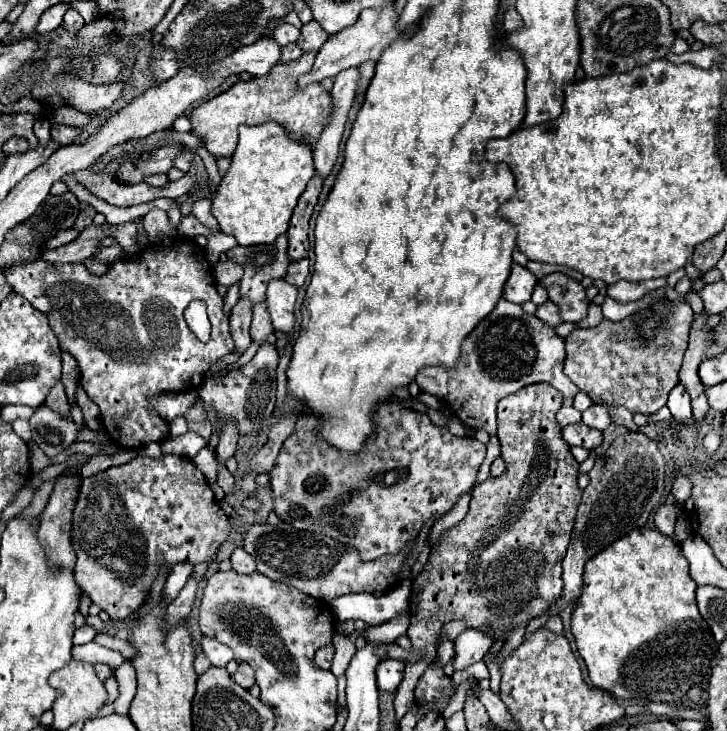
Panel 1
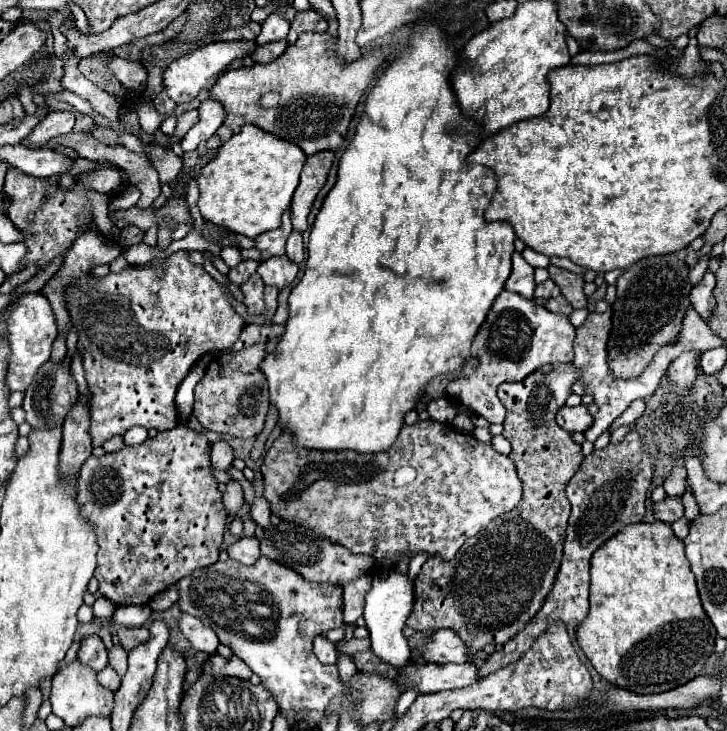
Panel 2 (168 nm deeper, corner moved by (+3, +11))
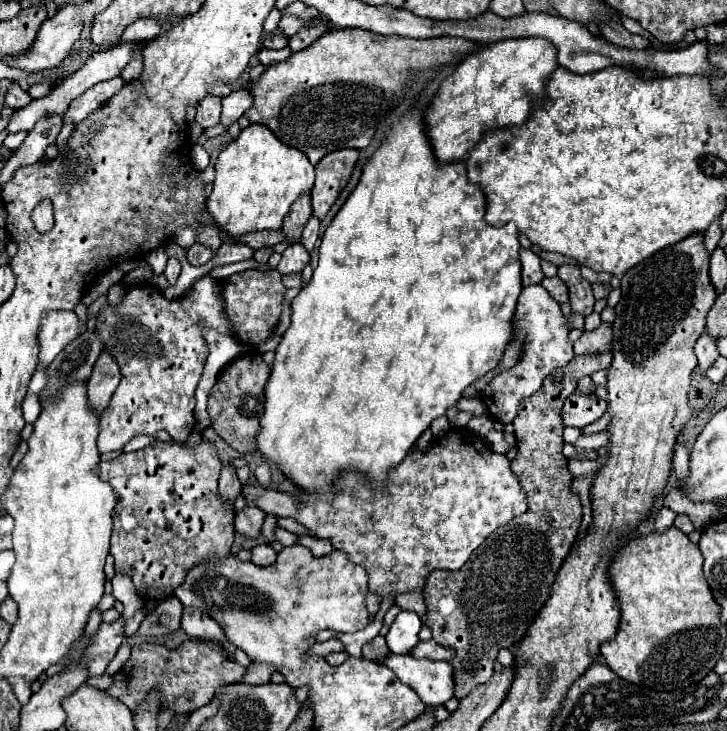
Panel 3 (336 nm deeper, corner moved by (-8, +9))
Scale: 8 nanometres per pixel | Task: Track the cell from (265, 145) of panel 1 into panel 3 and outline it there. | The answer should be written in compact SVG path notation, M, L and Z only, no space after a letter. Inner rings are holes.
M250 124L218 156L214 190L206 210L214 224L232 238L260 230L280 230L292 202L312 190L314 166L304 152L282 144L266 126Z

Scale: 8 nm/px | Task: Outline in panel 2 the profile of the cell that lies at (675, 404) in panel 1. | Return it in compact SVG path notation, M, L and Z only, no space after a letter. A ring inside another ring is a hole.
M693 350L685 352L677 360L673 360L673 364L667 370L667 380L681 390L691 388L695 378L697 378L697 360L695 360Z

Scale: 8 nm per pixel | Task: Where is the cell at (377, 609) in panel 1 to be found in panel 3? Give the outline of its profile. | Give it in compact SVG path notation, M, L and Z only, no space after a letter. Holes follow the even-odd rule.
M402 610L396 620L390 626L390 632L386 634L386 642L390 652L394 654L410 654L410 650L418 644L418 632L422 628L422 622L418 614Z

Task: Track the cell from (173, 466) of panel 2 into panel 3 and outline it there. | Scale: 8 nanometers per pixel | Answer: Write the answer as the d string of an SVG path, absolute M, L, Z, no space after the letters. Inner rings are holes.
M156 442L100 464L102 480L110 482L118 496L110 554L114 556L116 572L128 574L142 598L146 598L146 592L152 600L168 598L174 594L174 588L182 584L188 568L202 560L230 554L234 542L234 512L232 506L218 496L220 468L222 462L212 442L200 442L196 448L186 448L176 442Z

